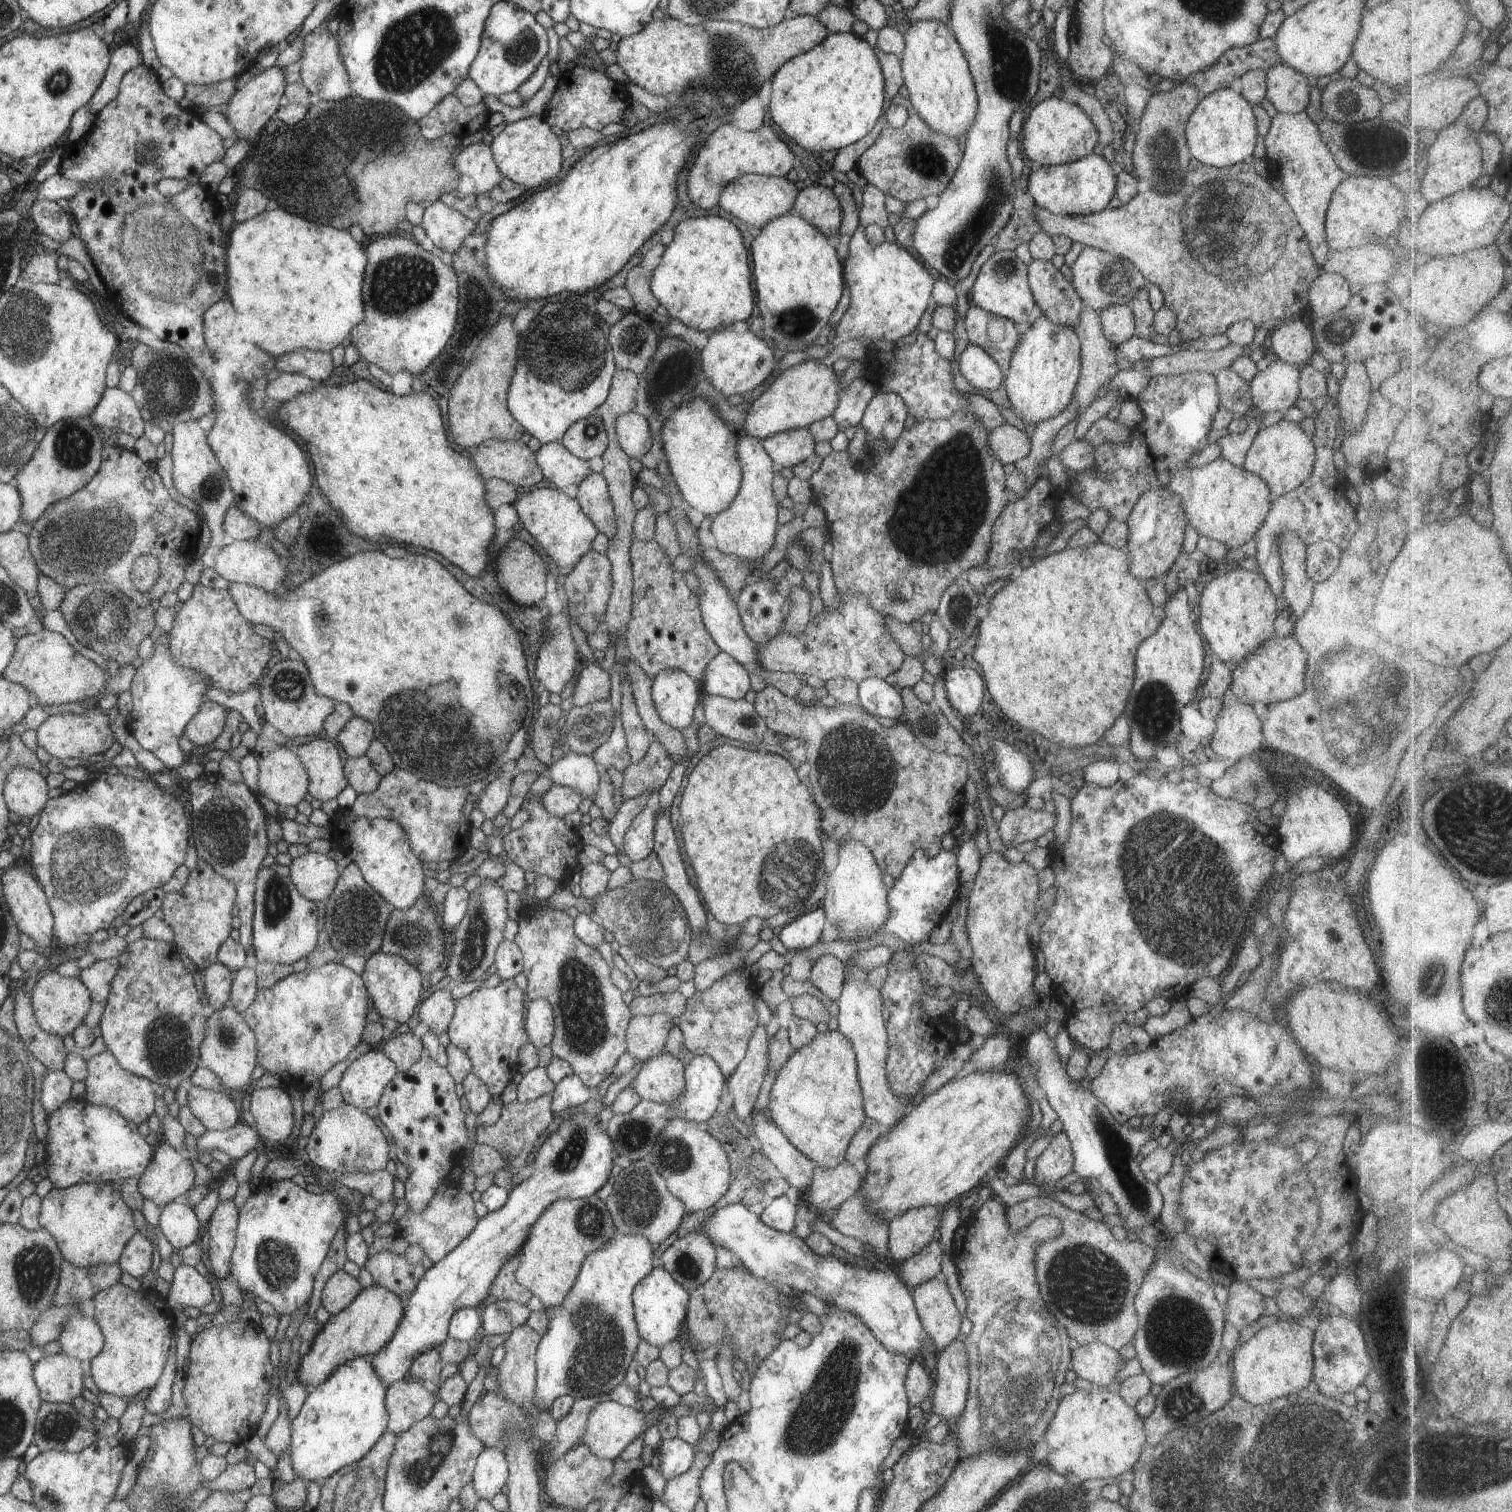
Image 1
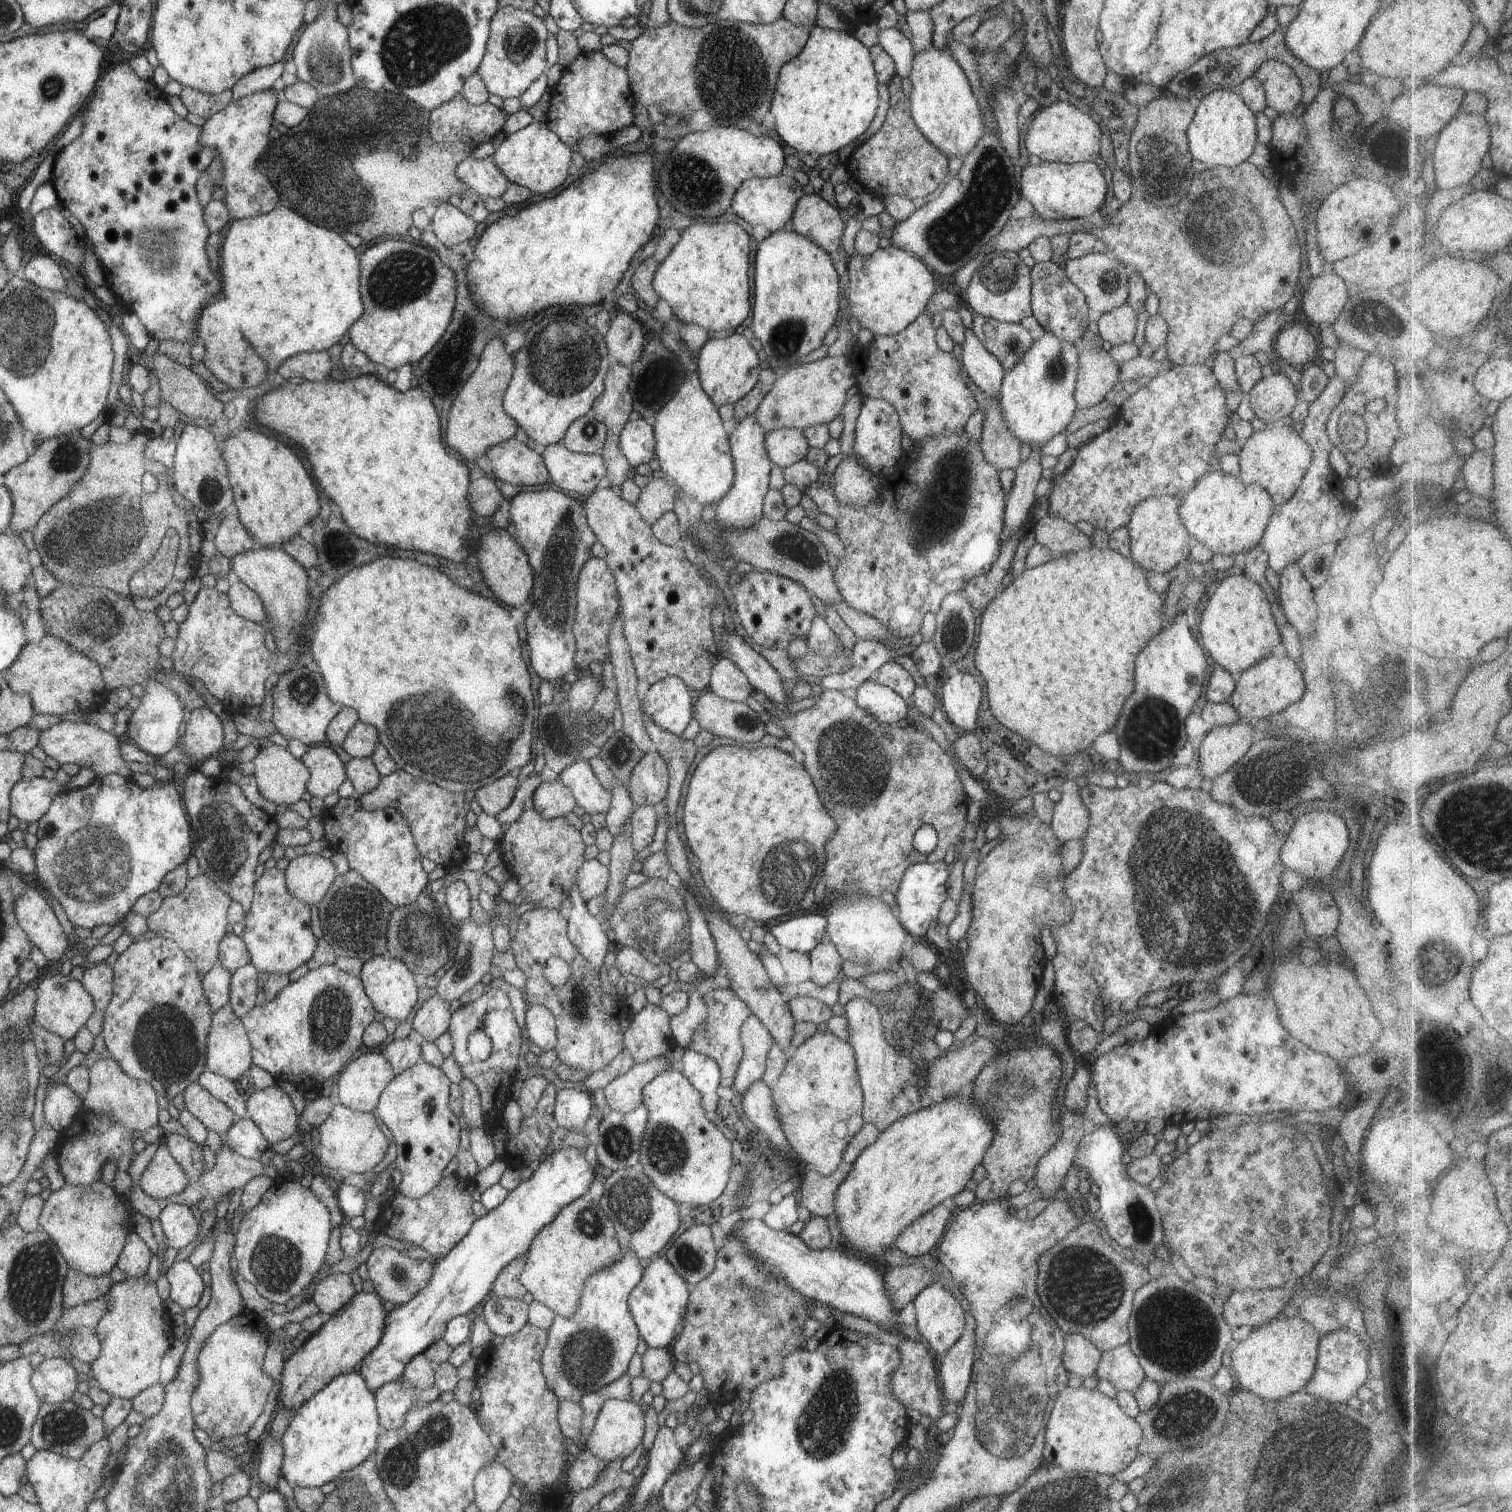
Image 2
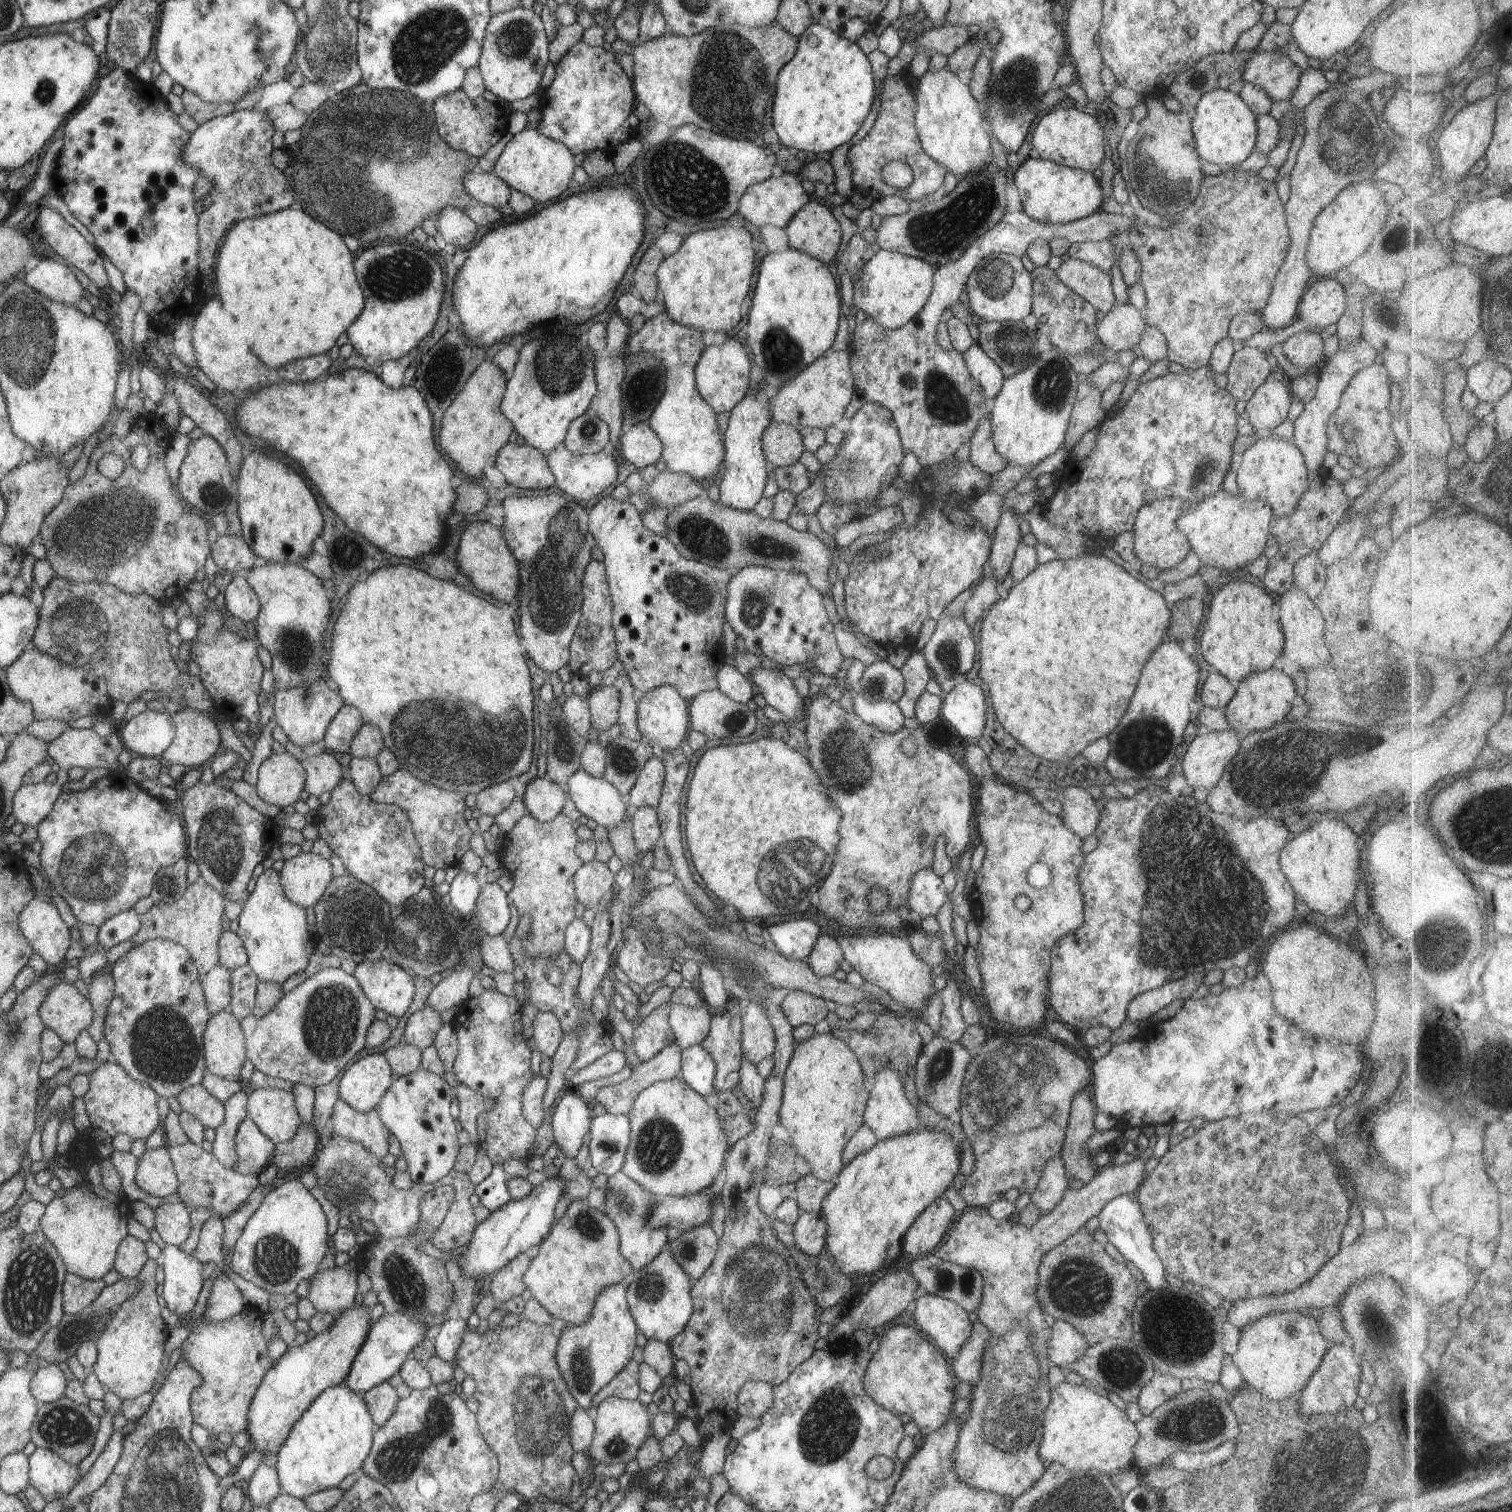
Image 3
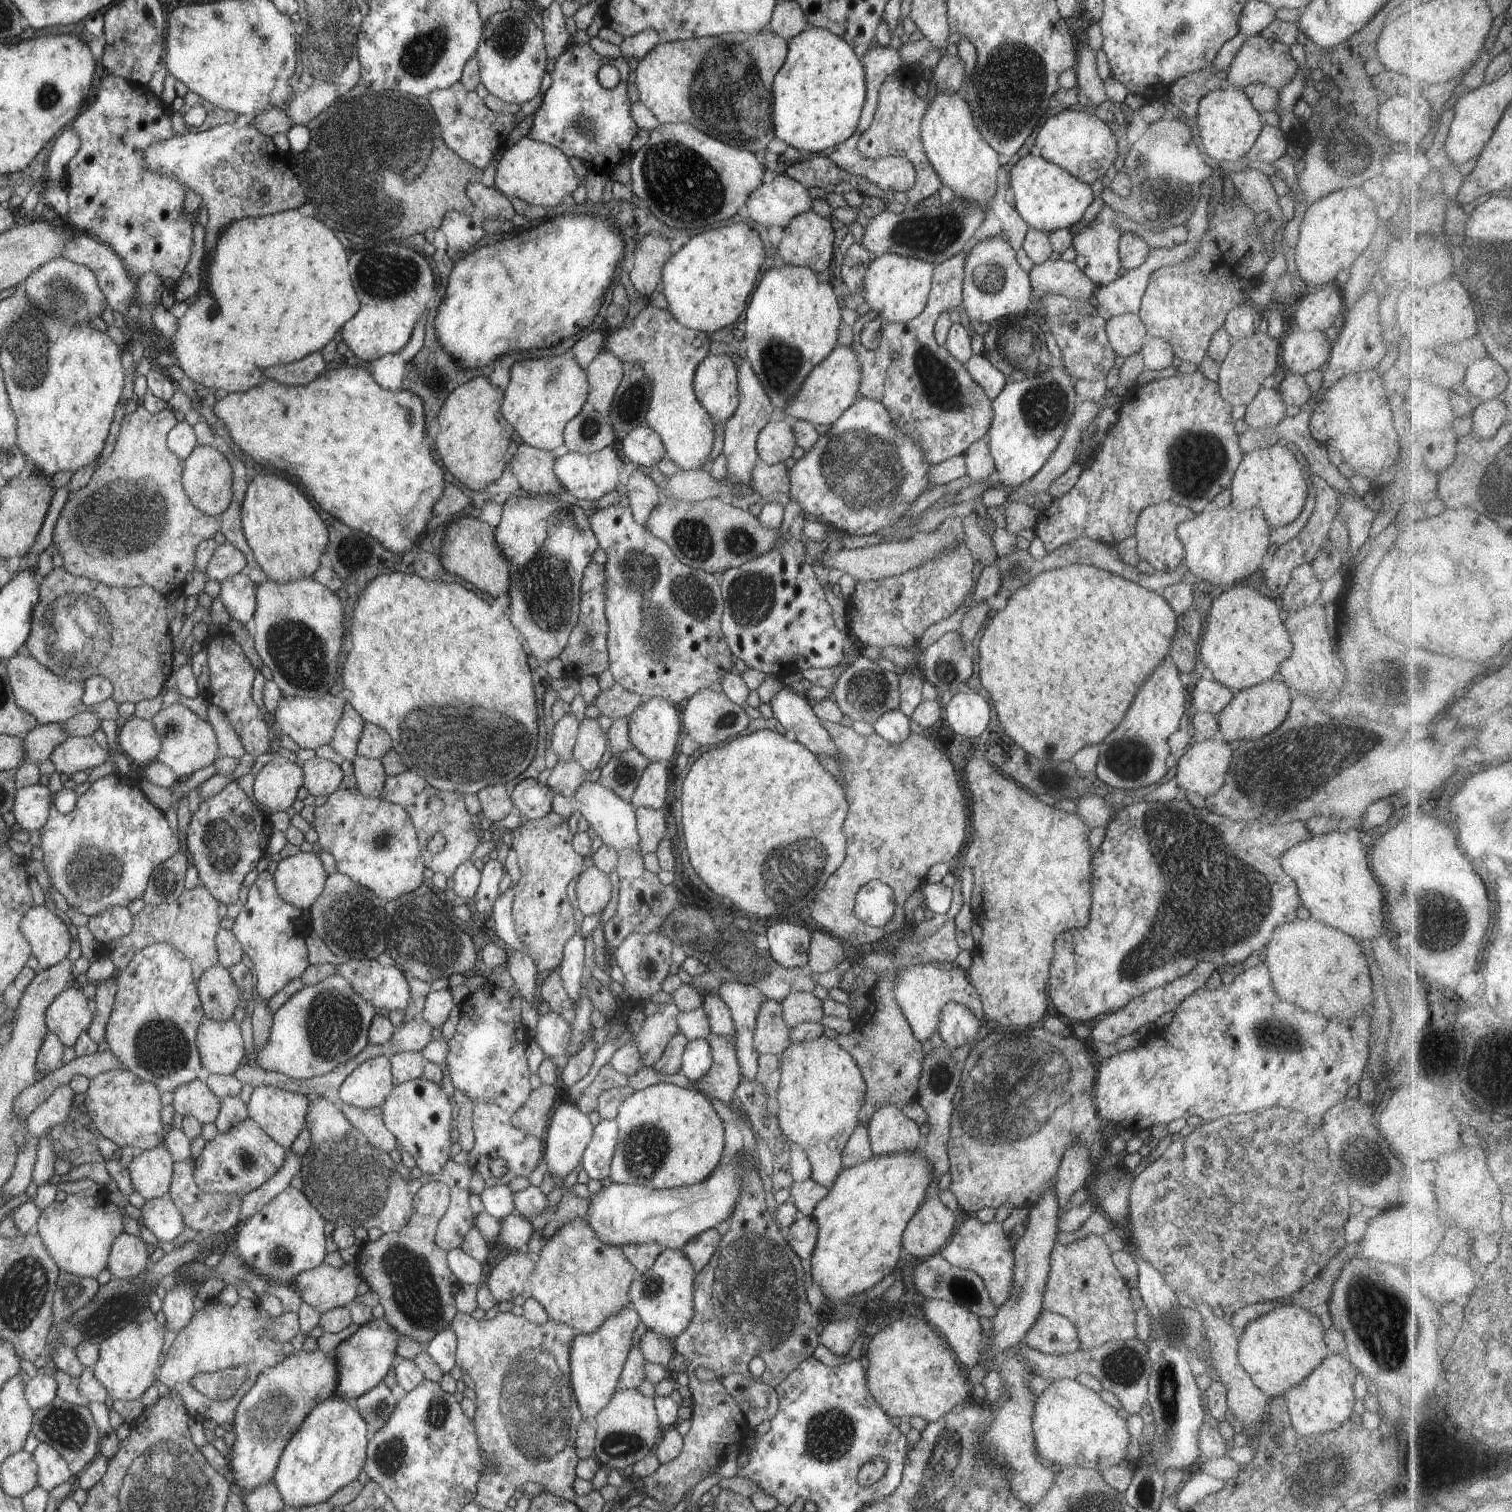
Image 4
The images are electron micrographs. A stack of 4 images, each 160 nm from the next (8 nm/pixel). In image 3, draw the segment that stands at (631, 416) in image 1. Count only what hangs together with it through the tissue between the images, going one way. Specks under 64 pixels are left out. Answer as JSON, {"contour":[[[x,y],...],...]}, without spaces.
{"contour":[[[647,421],[631,426],[627,433],[620,436],[618,446],[622,448],[624,460],[641,469],[663,458],[662,441]]]}

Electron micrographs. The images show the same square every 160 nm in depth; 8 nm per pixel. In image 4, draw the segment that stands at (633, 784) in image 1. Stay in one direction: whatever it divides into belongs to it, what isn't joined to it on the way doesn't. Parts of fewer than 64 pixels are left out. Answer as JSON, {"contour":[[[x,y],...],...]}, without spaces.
{"contour":[[[654,761],[646,767],[634,791],[631,804],[635,807],[665,809],[666,787],[669,779],[673,778],[667,761]]]}

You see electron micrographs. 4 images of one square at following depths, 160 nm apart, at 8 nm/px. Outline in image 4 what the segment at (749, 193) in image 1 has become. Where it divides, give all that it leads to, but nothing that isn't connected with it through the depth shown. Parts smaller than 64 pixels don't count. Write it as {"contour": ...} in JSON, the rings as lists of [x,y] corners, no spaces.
{"contour":[[[782,174],[753,190],[746,210],[750,218],[768,228],[778,225],[785,229],[795,216],[812,210],[812,200],[807,188]]]}

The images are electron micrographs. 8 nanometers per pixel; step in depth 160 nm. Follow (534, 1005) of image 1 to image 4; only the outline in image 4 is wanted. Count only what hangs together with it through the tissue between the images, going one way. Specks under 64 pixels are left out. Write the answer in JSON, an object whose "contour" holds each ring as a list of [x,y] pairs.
{"contour":[[[551,1010],[539,1016],[534,1040],[547,1058],[566,1056],[568,1047],[571,1045],[571,1036],[571,1026],[562,1014]]]}

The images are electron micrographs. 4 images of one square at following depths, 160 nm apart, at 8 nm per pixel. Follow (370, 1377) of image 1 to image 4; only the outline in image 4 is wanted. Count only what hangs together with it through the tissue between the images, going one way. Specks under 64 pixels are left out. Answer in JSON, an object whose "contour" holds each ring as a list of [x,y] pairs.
{"contour":[[[334,1395],[316,1406],[283,1450],[273,1478],[285,1506],[299,1509],[326,1503],[343,1486],[358,1479],[367,1460],[368,1427],[360,1410],[346,1399]]]}

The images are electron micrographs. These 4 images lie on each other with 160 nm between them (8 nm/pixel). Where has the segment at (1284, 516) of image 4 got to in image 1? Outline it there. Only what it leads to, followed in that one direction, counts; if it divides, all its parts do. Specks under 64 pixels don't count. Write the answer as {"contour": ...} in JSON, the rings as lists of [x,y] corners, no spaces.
{"contour":[[[1284,420],[1267,428],[1262,427],[1256,433],[1246,453],[1243,468],[1263,478],[1271,492],[1280,496],[1298,488],[1310,476],[1314,461],[1315,446],[1310,436],[1298,423]]]}

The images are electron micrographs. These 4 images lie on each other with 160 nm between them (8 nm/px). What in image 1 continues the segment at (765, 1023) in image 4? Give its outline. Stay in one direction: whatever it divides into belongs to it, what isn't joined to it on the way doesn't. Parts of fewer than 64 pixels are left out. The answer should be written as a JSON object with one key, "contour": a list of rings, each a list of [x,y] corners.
{"contour":[[[760,1023],[752,1033],[744,1060],[726,1080],[732,1093],[737,1118],[748,1122],[758,1098],[762,1080],[769,1071],[769,1039],[765,1025]]]}

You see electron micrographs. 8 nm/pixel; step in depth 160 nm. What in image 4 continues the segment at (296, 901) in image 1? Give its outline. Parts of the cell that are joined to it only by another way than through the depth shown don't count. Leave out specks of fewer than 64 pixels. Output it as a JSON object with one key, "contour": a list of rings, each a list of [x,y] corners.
{"contour":[[[268,871],[258,873],[231,929],[254,964],[258,1000],[270,1000],[290,981],[300,979],[310,968],[304,928],[306,924],[302,922],[302,912],[279,894],[274,875]]]}

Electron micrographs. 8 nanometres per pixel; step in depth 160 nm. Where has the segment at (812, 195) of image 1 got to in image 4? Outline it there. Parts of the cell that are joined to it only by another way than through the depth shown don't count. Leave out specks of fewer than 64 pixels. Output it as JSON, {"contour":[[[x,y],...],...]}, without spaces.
{"contour":[[[813,210],[795,216],[784,229],[784,238],[778,243],[777,253],[786,265],[808,267],[815,273],[829,268],[834,254],[834,230],[829,218],[823,218]]]}

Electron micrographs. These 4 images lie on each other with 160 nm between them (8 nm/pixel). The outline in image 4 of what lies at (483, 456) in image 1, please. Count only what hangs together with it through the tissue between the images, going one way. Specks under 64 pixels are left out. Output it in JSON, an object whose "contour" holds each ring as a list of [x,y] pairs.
{"contour":[[[520,442],[510,468],[520,487],[530,494],[558,496],[566,490],[554,471],[556,459],[552,451],[537,449]]]}

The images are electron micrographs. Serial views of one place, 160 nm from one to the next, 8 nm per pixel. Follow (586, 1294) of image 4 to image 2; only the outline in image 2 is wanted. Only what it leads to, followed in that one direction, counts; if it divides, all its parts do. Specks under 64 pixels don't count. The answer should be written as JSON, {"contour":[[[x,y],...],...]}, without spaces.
{"contour":[[[580,1197],[560,1209],[559,1216],[535,1236],[519,1279],[534,1301],[570,1318],[579,1309],[587,1278],[618,1262],[623,1255],[616,1229],[599,1203]]]}

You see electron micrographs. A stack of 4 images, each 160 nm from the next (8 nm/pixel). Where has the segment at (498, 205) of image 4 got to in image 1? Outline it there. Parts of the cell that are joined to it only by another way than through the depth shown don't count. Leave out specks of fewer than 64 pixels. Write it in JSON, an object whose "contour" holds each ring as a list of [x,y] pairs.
{"contour":[[[477,137],[455,157],[455,169],[475,182],[476,194],[489,193],[503,179],[491,148]]]}

